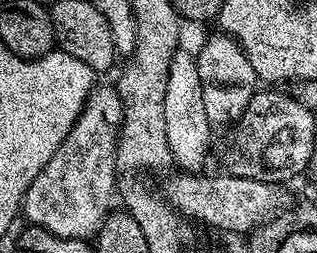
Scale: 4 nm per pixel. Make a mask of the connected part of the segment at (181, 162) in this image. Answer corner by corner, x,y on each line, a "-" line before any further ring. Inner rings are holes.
176,49
169,64
169,78
165,84
165,136
169,136
169,152
174,165
180,171
202,171
202,166
207,162
211,133
213,127
209,116
205,116
205,100
196,55

